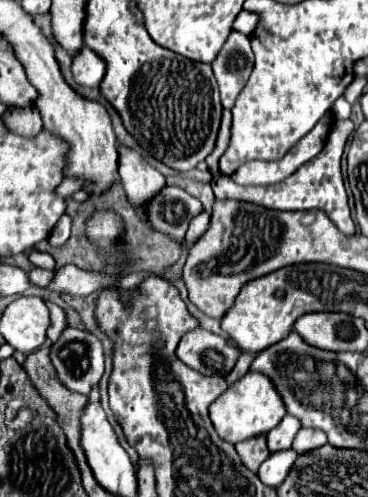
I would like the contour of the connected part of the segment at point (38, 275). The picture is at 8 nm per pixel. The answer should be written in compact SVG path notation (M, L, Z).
M35 267L27 271L30 282L40 288L46 288L53 280L54 274L54 271L36 269Z

